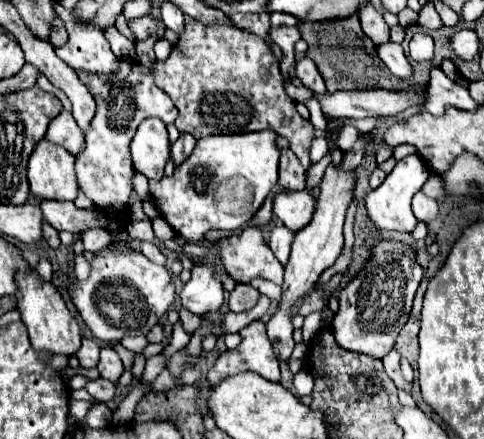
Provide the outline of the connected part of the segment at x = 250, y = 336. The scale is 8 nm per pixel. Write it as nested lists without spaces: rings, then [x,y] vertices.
[[[256,320],[242,328],[240,336],[242,342],[236,350],[226,350],[218,356],[214,368],[208,372],[208,380],[220,382],[222,376],[226,378],[250,370],[270,382],[280,382],[280,366],[266,336],[266,324],[262,320]]]

